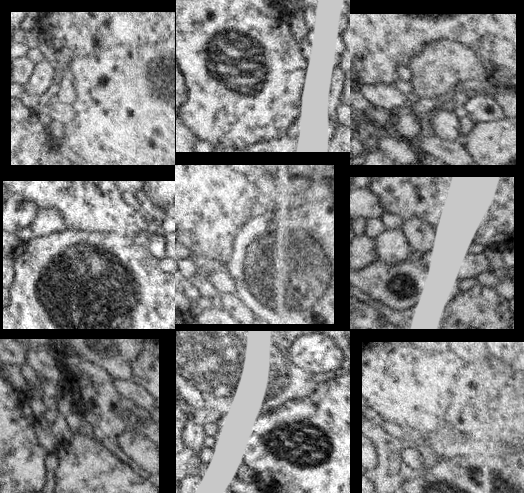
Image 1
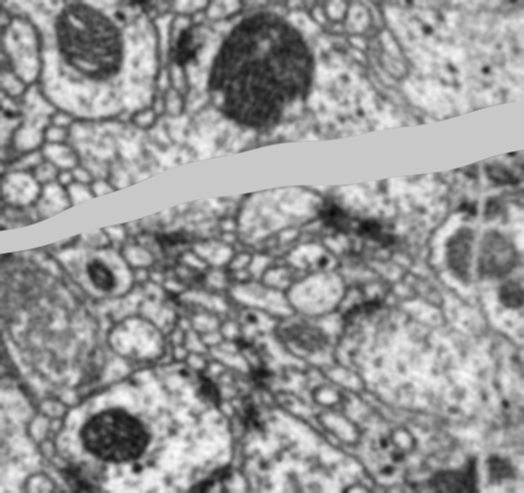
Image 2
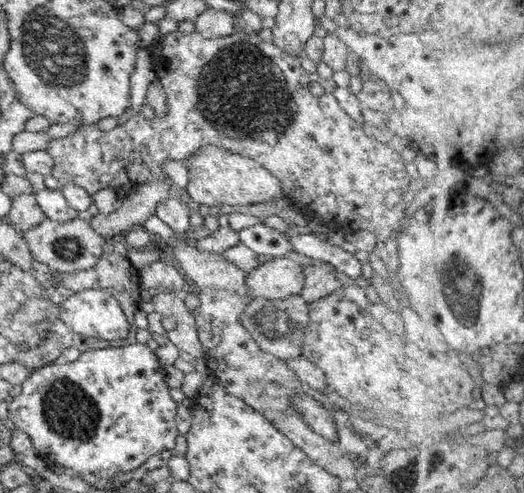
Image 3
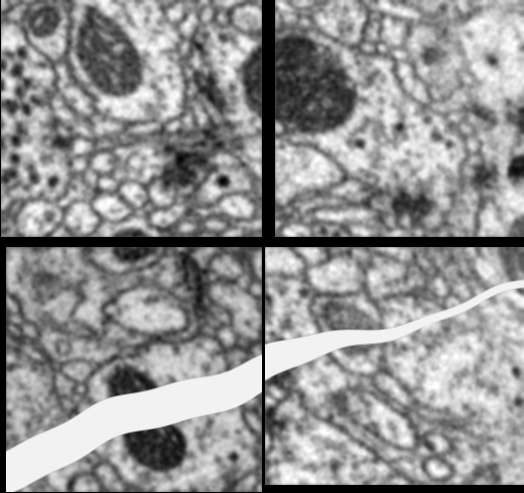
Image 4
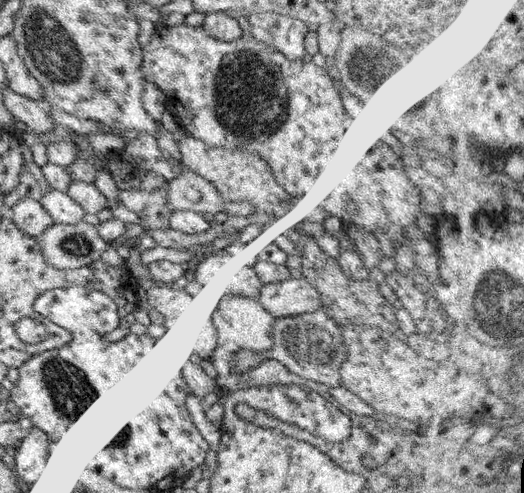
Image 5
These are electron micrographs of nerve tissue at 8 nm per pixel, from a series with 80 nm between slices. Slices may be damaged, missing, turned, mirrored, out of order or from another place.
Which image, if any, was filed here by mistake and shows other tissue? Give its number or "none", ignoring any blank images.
none

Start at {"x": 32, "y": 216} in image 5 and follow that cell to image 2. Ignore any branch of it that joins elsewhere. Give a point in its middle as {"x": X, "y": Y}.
{"x": 54, "y": 201}

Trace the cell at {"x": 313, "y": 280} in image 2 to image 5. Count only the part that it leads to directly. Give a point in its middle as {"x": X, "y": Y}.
{"x": 295, "y": 296}

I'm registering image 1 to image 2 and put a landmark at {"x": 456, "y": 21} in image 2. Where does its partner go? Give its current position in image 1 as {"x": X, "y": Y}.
{"x": 125, "y": 61}

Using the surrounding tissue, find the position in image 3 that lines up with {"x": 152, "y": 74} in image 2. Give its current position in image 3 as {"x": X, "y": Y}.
{"x": 124, "y": 79}

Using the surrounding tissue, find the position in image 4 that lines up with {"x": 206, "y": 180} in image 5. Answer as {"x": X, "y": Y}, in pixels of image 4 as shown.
{"x": 254, "y": 166}

